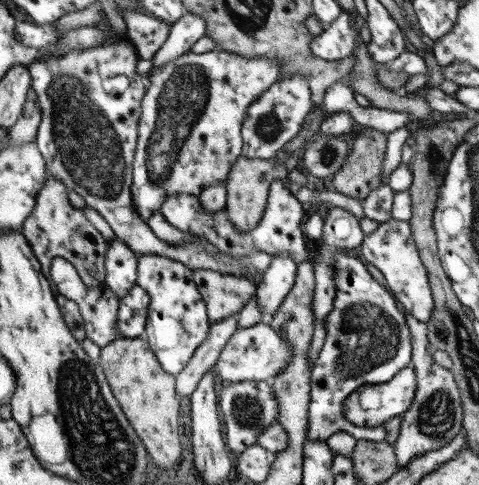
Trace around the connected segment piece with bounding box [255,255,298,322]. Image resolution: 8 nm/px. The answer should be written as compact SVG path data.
M274 255L272 263L258 279L256 297L265 322L270 322L295 284L298 265L290 255Z

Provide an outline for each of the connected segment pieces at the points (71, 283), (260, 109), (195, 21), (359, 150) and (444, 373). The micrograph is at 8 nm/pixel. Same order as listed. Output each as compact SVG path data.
M57 257L52 262L50 275L57 286L58 292L78 305L80 314L83 316L85 322L85 338L92 340L100 348L104 348L119 337L117 316L120 301L110 288L105 288L104 286L97 289L91 288L90 283L63 257Z
M301 74L276 81L270 88L262 91L258 98L248 106L244 113L241 137L243 138L242 155L248 158L271 159L281 148L300 132L306 114L315 108L311 99L310 83Z
M188 12L183 14L178 22L171 26L168 38L153 56L154 64L146 76L149 78L151 72L158 67L163 67L168 61L178 58L182 53L190 52L190 47L204 35L206 35L204 18Z
M371 126L358 128L352 134L352 149L347 161L331 177L335 190L344 191L352 198L363 201L380 186L380 172L382 172L384 153L386 152L387 136L388 133L380 133Z
M404 311L412 339L411 367L417 377L417 391L410 408L401 416L399 437L393 444L398 466L403 468L413 458L438 450L450 444L456 435L463 430L463 408L458 385L451 370L434 363L432 348L427 337L425 322L415 319Z

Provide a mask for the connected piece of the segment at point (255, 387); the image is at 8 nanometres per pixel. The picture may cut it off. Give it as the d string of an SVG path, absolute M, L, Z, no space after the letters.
M250 381L225 382L220 396L218 408L226 426L227 448L236 455L243 454L244 449L257 444L259 434L279 420L279 404L271 382Z

